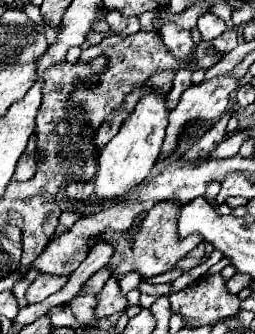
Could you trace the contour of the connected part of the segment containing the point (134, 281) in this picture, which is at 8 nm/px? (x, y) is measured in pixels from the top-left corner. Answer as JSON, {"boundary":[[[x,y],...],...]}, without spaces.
{"boundary":[[[128,272],[120,278],[120,288],[122,288],[122,294],[128,294],[132,288],[136,288],[140,284],[142,276],[138,272]]]}

